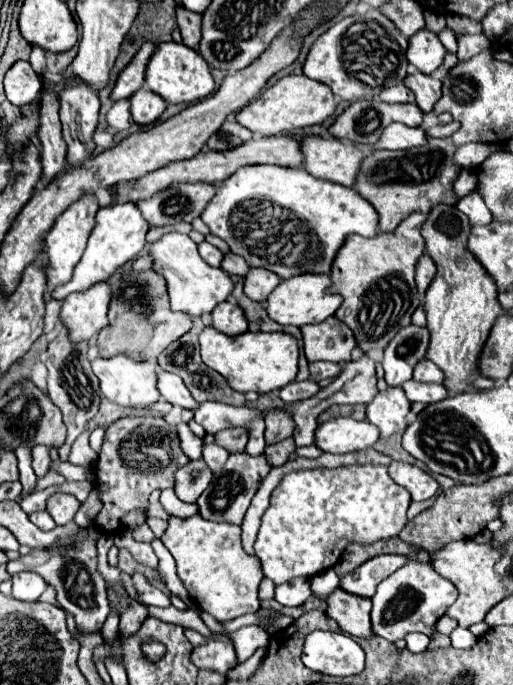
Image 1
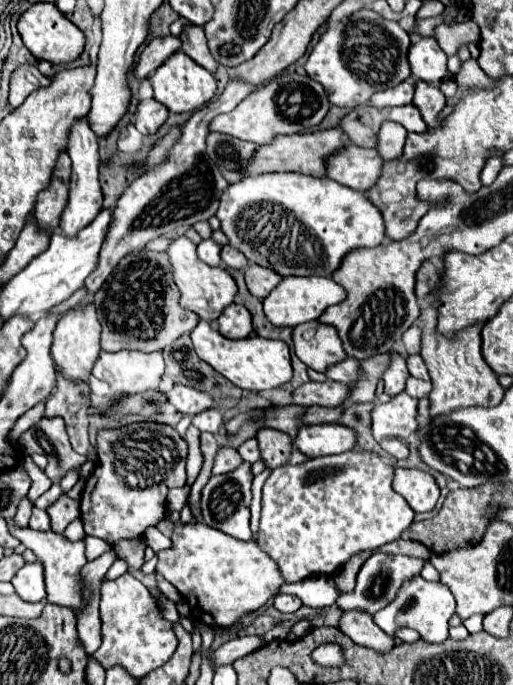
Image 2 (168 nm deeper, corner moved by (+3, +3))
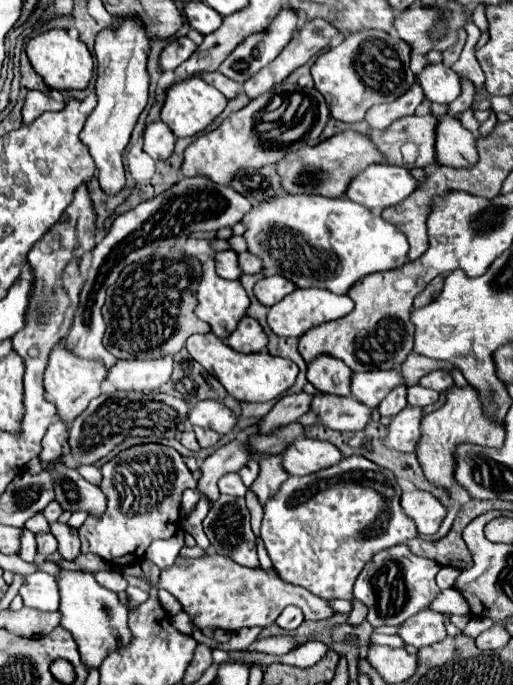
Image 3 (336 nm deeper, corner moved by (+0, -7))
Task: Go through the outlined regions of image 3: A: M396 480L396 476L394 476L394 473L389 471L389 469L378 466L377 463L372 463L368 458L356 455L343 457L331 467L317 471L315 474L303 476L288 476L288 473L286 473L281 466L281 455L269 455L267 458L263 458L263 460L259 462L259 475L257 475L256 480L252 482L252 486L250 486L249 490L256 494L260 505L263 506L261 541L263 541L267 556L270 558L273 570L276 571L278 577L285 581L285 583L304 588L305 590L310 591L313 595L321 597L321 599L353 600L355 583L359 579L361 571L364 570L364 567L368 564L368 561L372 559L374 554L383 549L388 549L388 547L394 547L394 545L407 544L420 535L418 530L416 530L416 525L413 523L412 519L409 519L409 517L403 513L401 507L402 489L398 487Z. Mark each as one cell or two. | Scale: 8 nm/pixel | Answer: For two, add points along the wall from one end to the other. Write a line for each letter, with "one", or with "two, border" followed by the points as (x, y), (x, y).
A: two, border (289, 476), (279, 486), (276, 493), (262, 505)

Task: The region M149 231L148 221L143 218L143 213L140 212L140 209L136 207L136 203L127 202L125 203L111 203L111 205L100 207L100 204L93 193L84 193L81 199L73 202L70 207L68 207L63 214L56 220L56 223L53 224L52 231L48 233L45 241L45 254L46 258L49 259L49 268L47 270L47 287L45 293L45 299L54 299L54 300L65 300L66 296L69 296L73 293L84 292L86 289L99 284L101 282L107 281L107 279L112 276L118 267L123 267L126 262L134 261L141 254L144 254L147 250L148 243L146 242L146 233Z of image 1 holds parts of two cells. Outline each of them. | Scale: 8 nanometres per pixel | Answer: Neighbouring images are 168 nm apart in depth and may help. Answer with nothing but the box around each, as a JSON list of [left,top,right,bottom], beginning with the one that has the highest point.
[[45,193,100,299],[51,203,149,300]]

